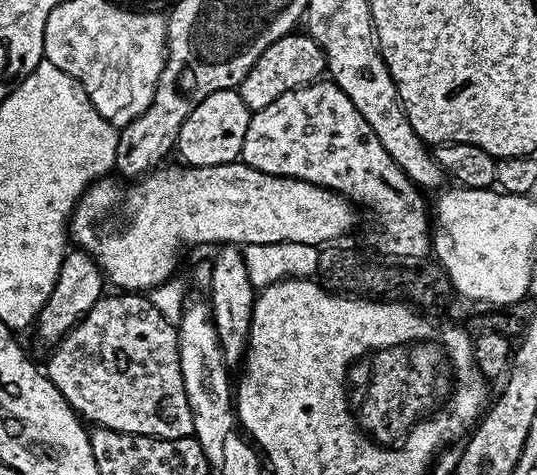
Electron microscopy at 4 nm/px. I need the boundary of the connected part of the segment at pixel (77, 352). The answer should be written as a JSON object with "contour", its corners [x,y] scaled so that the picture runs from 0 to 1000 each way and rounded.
{"contour":[[[266,619],[194,621],[147,680],[93,735],[84,789],[128,846],[132,861],[171,895],[231,909],[242,918],[291,918],[328,926],[363,918],[363,882],[345,829],[333,768],[333,703],[328,684],[307,672]]]}

